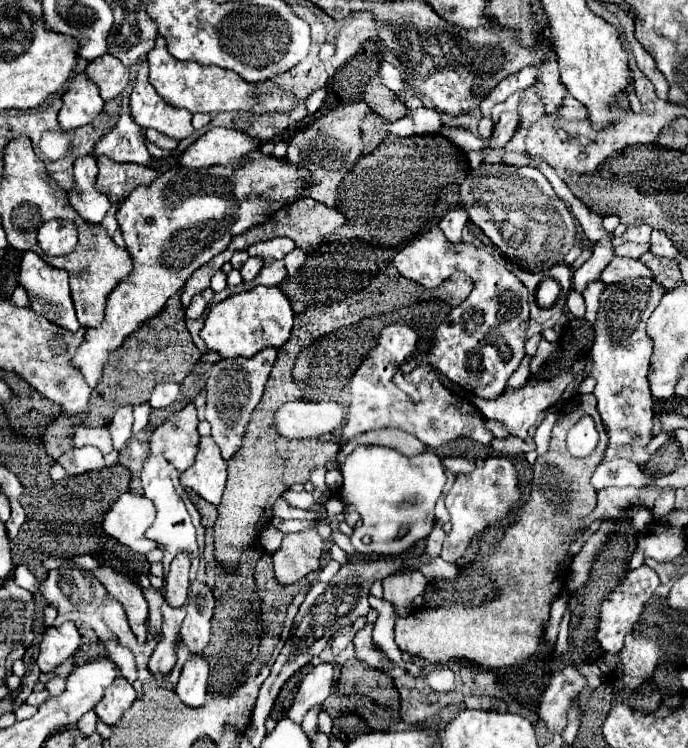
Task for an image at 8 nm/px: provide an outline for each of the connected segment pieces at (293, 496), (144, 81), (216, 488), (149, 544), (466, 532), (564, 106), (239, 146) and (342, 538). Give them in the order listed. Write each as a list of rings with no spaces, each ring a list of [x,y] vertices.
[[[286,491],[282,497],[286,500],[290,506],[296,506],[296,508],[312,508],[315,504],[312,493],[307,491],[295,492]]]
[[[142,62],[138,70],[134,90],[130,94],[130,110],[136,124],[140,124],[142,128],[154,128],[174,140],[184,140],[194,132],[190,122],[192,114],[182,108],[174,108],[172,104],[166,104],[148,82],[146,62]]]
[[[202,436],[196,462],[180,474],[180,484],[194,490],[206,502],[218,506],[226,484],[226,462],[210,436]]]
[[[124,492],[104,514],[102,528],[120,544],[132,548],[134,552],[146,554],[148,550],[156,548],[156,542],[146,538],[146,530],[152,526],[154,516],[156,510],[146,496]]]
[[[492,456],[484,460],[482,468],[476,468],[470,474],[456,476],[456,482],[446,496],[446,508],[452,518],[452,530],[444,540],[442,558],[444,560],[458,560],[464,550],[470,546],[472,538],[492,526],[494,522],[500,522],[508,518],[510,512],[516,510],[520,502],[520,488],[518,488],[518,474],[514,464],[508,456]]]
[[[566,96],[566,98],[562,98],[558,114],[566,116],[566,120],[584,120],[586,118],[586,108],[578,100],[574,100],[572,96]]]
[[[210,128],[180,154],[178,162],[184,168],[208,168],[216,164],[228,166],[242,162],[244,156],[256,148],[258,140],[250,138],[246,132]]]
[[[341,531],[334,532],[334,535],[332,535],[332,539],[348,555],[356,554],[355,549],[352,547],[350,537],[346,536]]]

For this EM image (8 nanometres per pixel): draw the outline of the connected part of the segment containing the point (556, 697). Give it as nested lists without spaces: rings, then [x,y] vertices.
[[[566,666],[564,670],[550,676],[538,708],[538,716],[546,724],[548,732],[564,732],[568,726],[568,710],[584,688],[588,688],[588,680],[574,666]]]

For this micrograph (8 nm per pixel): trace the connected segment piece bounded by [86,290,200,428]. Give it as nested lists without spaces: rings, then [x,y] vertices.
[[[182,290],[178,292],[178,294],[174,294],[170,300],[168,300],[168,304],[166,304],[166,308],[158,314],[158,316],[154,316],[154,318],[150,318],[146,324],[142,324],[142,328],[138,328],[138,332],[134,332],[134,334],[130,334],[124,342],[122,342],[122,348],[118,348],[118,352],[114,352],[114,356],[110,356],[110,360],[108,360],[108,364],[106,364],[106,372],[102,374],[102,380],[96,384],[96,388],[94,388],[94,392],[92,392],[92,398],[90,398],[90,416],[86,418],[86,426],[90,426],[90,428],[98,428],[98,426],[108,426],[110,424],[110,420],[112,420],[112,416],[114,416],[114,412],[116,412],[116,408],[120,408],[120,406],[128,406],[128,404],[142,404],[142,402],[148,402],[150,400],[150,394],[152,394],[152,390],[154,390],[154,386],[156,384],[160,384],[162,380],[174,380],[174,382],[182,382],[184,378],[186,378],[186,374],[192,370],[192,366],[200,360],[200,352],[198,352],[198,348],[192,344],[192,338],[190,338],[190,332],[186,330],[186,326],[184,326],[184,308],[182,308],[182,304],[180,304],[180,294],[182,294]]]

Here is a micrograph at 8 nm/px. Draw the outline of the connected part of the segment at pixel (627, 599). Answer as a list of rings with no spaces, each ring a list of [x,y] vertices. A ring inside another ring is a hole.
[[[640,566],[636,570],[630,570],[628,576],[610,594],[610,598],[602,602],[602,606],[600,606],[600,624],[598,624],[596,636],[598,636],[598,640],[600,640],[600,644],[602,644],[602,648],[606,652],[616,654],[616,652],[622,650],[624,638],[632,632],[634,624],[640,620],[644,604],[654,594],[654,590],[658,588],[658,584],[660,584],[658,574],[652,568],[648,568],[648,566]]]

